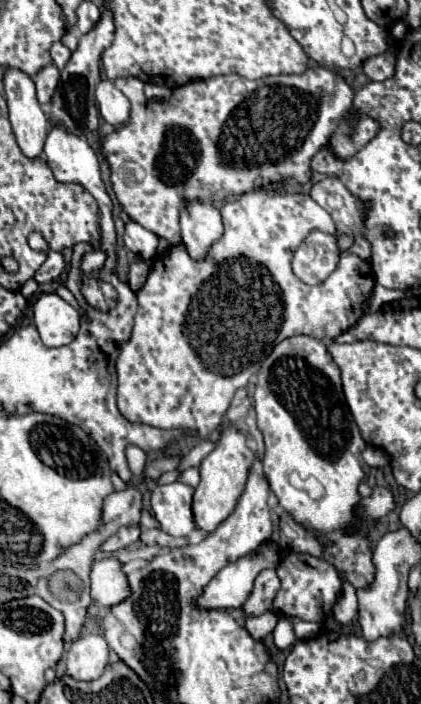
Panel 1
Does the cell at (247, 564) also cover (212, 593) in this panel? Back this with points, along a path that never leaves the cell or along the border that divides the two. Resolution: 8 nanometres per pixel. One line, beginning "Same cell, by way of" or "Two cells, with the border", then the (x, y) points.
Same cell, by way of (232, 583)

